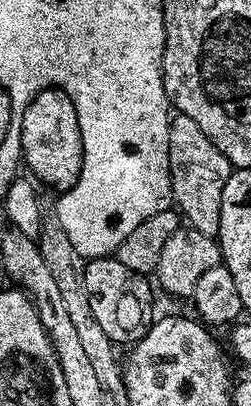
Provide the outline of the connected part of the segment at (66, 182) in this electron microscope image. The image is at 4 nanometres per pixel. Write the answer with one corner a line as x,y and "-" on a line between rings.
57,89
41,91
28,105
28,109
22,112
20,130
22,130
22,155
26,158
27,165
30,166
31,173
29,172
29,174
39,184
42,182
47,183
50,187
55,187
55,192
58,193
74,187
82,168
82,138
80,137
80,125
76,117
76,109
70,98
63,91

